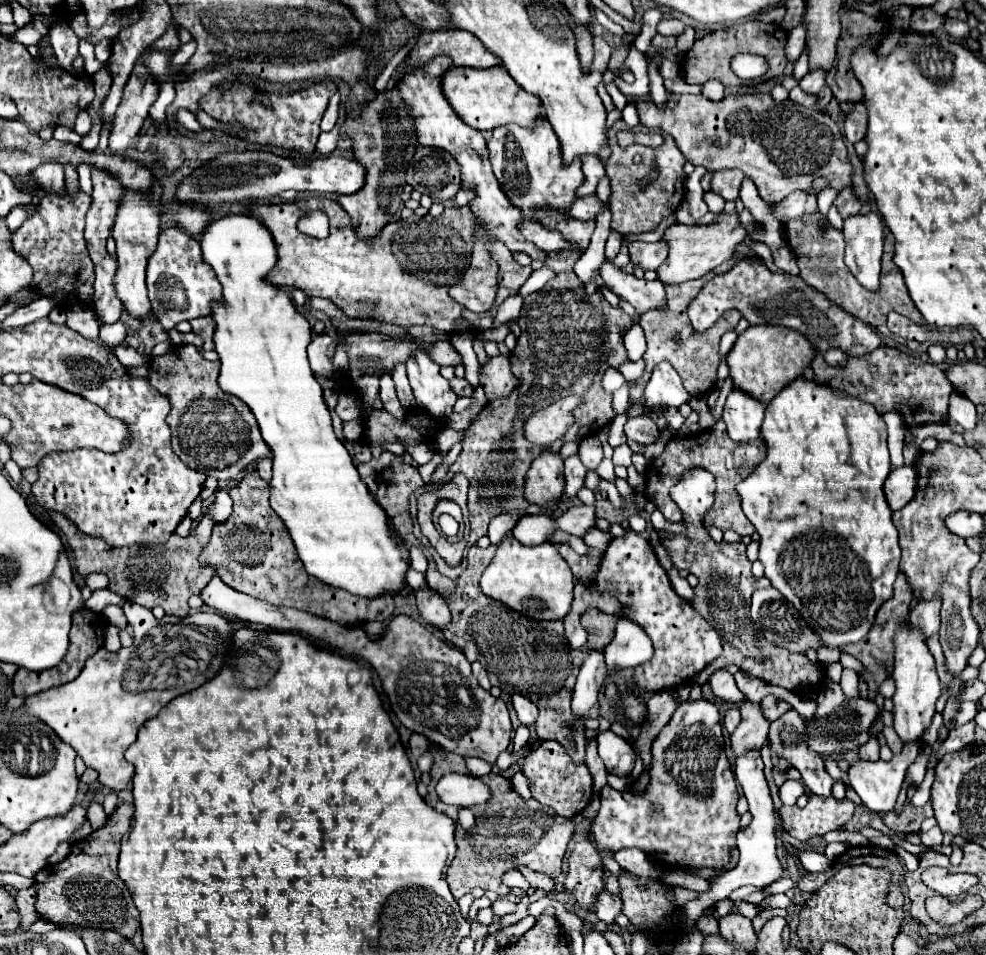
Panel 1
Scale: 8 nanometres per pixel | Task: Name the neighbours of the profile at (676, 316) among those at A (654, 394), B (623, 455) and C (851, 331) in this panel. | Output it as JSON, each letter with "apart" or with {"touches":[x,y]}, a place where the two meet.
{"A":{"touches":[676,372]},"B":"apart","C":{"touches":[716,319]}}

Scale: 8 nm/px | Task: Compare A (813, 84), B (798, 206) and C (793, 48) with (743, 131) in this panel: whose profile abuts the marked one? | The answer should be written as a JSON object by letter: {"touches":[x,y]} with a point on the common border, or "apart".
{"A":"apart","B":{"touches":[790,193]},"C":"apart"}

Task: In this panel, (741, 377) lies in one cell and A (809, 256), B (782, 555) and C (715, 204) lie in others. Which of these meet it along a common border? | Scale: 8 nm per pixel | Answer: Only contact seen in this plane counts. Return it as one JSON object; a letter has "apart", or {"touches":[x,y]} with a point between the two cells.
{"A":"apart","B":{"touches":[784,387]},"C":"apart"}

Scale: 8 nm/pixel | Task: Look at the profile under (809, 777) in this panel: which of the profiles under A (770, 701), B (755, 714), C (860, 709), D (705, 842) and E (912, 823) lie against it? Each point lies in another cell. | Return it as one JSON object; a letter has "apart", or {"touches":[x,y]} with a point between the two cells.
{"A":{"touches":[781,714]},"B":{"touches":[769,729]},"C":{"touches":[806,741]},"D":"apart","E":"apart"}

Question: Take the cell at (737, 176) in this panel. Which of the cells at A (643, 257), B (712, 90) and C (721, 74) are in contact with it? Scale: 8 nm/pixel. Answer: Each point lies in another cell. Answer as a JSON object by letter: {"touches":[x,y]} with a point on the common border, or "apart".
{"A":"apart","B":"apart","C":"apart"}

